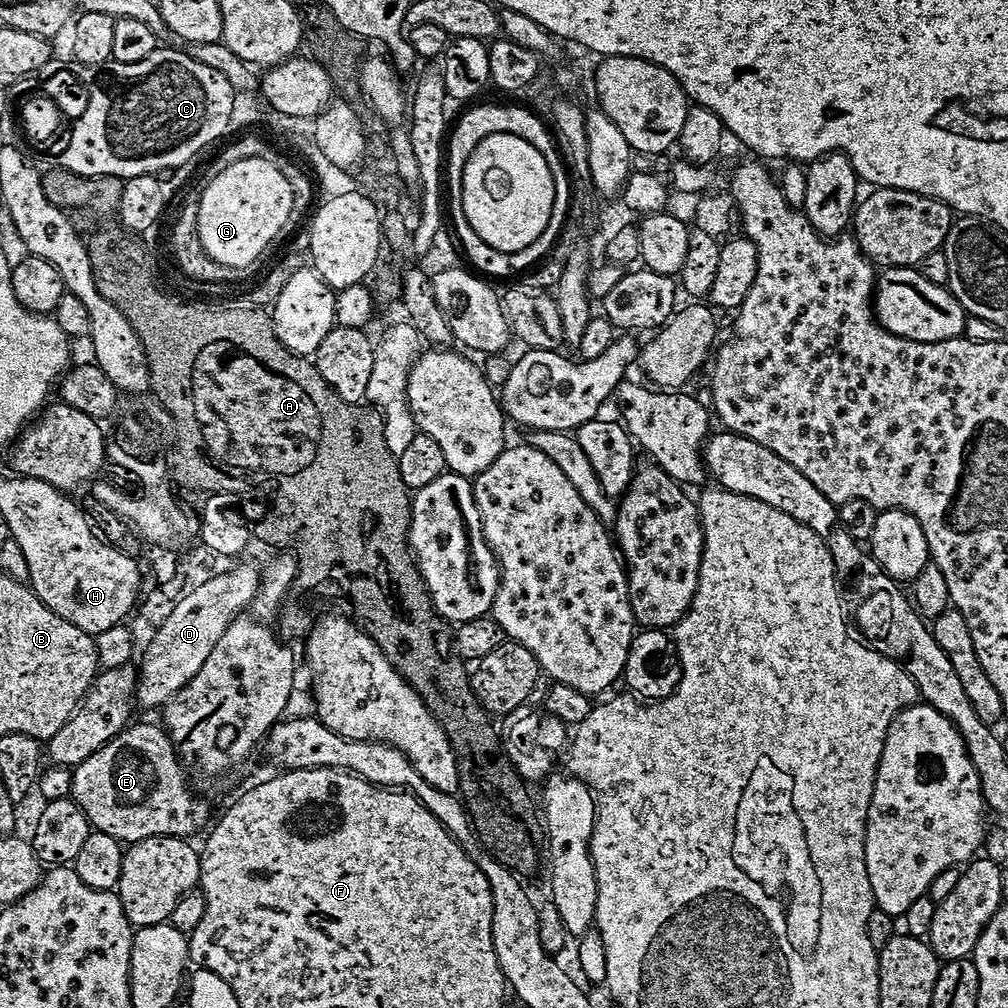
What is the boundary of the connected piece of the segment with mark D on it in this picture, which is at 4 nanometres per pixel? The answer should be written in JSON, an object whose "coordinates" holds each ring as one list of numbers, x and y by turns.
{"coordinates":[[249,566,250,568,236,568,233,572,224,572,221,576,213,575,206,582,204,587,201,589,201,593,198,594,197,598,193,598,193,600,186,600,183,605,180,607,180,611,176,612,175,616,172,616,172,620,168,621,167,628,158,628,158,639,155,641,155,647,152,647,152,651,150,653,146,653,142,656,142,660,144,661,144,665,141,663,138,668,138,700,145,704,148,708,156,708,156,710,163,709,164,705,168,703,169,700,175,698,176,695,179,694,180,691,188,683,191,682,194,677,198,674,198,670,202,670,202,666,206,666,206,658,210,658,210,654,214,654,214,646,218,646,218,642,220,641,220,632,226,634,224,631,224,624,228,623,228,620,234,623,235,620,241,615,240,612,243,608,248,608,252,603,258,600,258,597,261,595,262,582,260,582,260,576,255,567]]}

